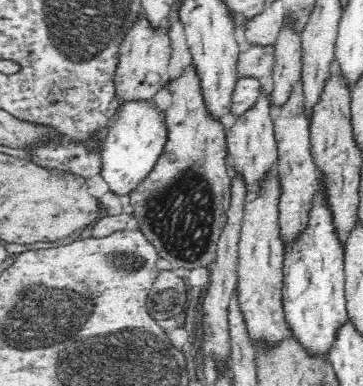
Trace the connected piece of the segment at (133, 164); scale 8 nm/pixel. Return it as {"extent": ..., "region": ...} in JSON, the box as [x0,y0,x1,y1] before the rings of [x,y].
{"extent":[99,102,167,196],"region":[[[146,102],[125,104],[118,110],[119,120],[109,128],[107,142],[99,150],[100,175],[109,184],[107,190],[117,196],[131,196],[134,190],[147,178],[157,159],[161,156],[167,139],[164,122],[158,120],[158,108]]]}

